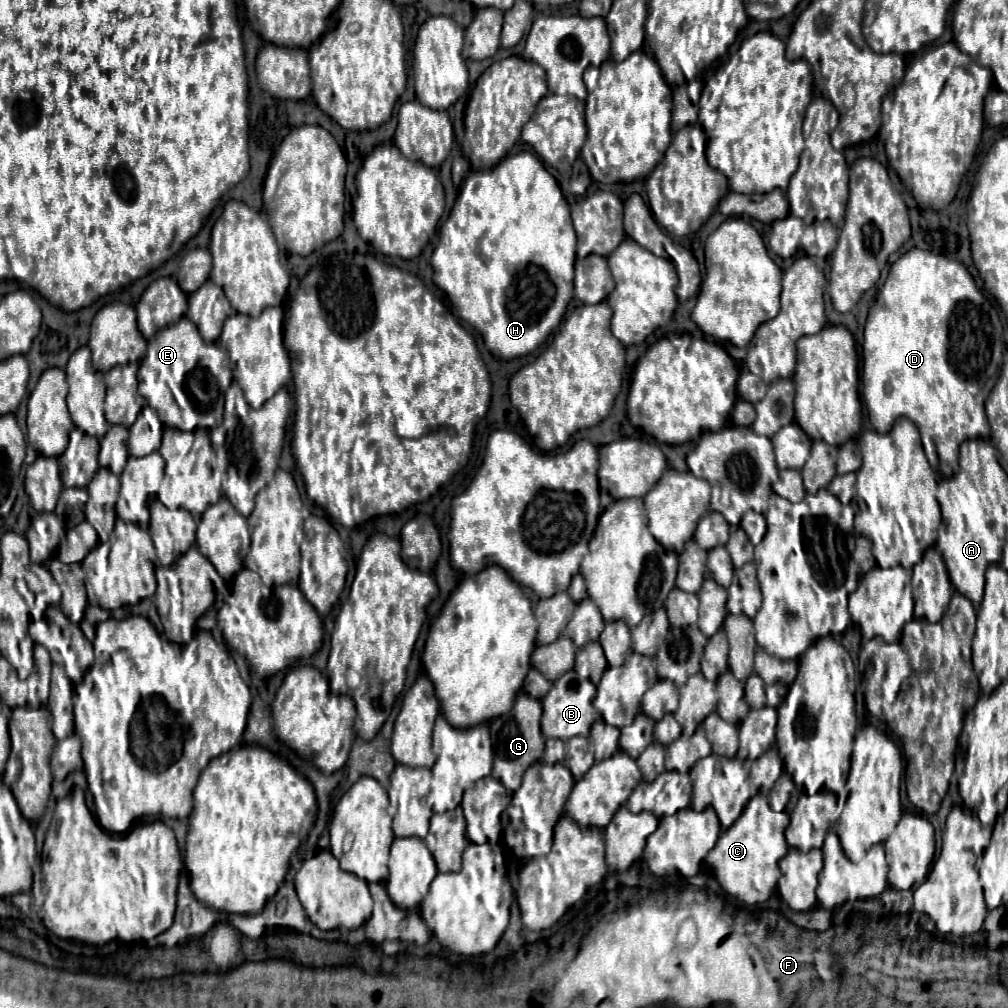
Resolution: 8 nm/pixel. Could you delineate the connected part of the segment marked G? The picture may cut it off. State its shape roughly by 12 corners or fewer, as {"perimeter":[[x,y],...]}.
{"perimeter":[[520,693],[490,721],[492,777],[508,791],[542,759],[542,705]]}

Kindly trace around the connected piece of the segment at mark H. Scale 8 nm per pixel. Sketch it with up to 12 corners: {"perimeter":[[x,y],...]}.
{"perimeter":[[534,153],[471,171],[432,279],[494,357],[572,299],[570,206]]}

